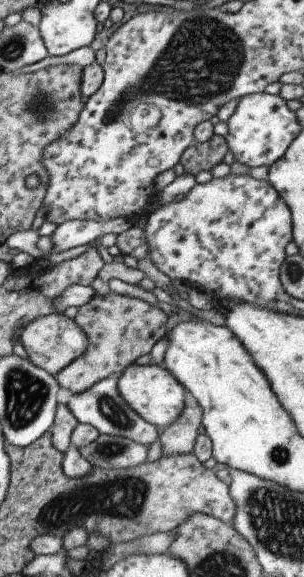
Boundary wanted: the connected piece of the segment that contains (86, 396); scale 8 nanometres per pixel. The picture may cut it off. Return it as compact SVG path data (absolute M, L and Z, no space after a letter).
M118 375L106 376L106 378L90 386L90 388L78 392L78 394L71 394L66 406L78 423L84 423L92 426L92 428L96 428L99 434L115 437L121 436L122 438L132 440L136 444L140 444L140 446L149 448L149 445L159 437L159 430L152 424L148 424L143 418L140 418L140 415L136 414L124 402L124 399L118 392L118 388L116 388L116 382L118 382Z

